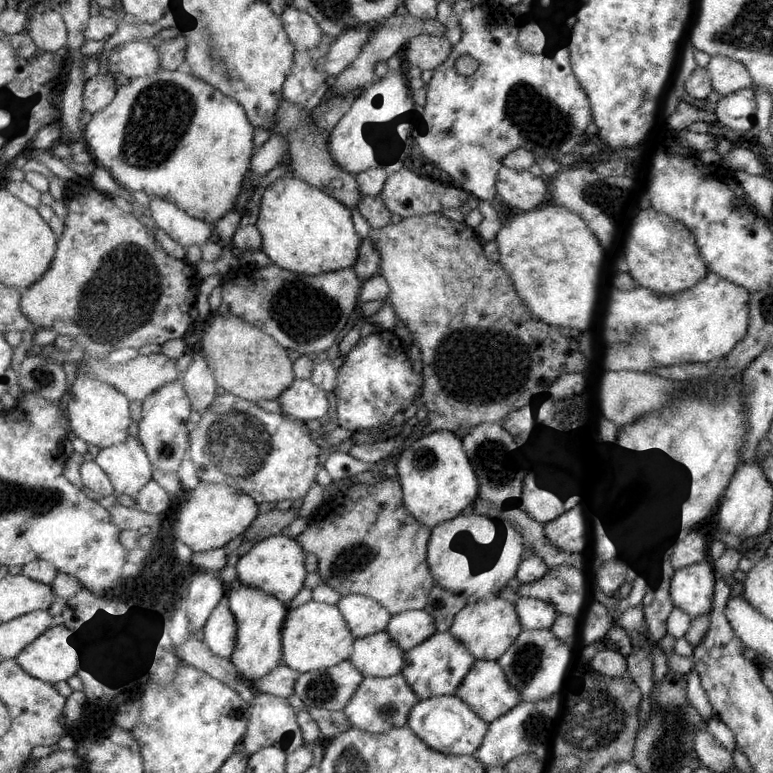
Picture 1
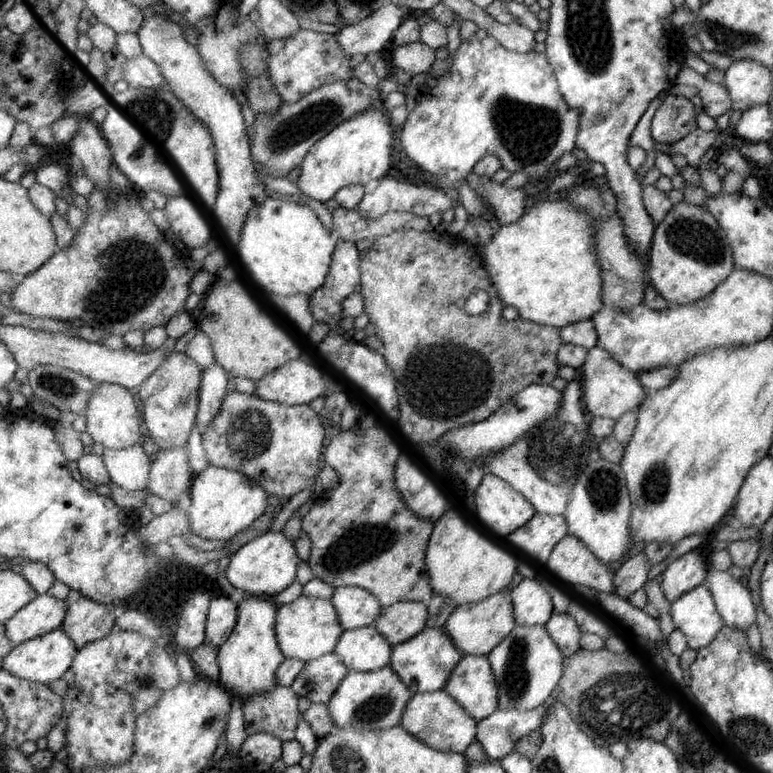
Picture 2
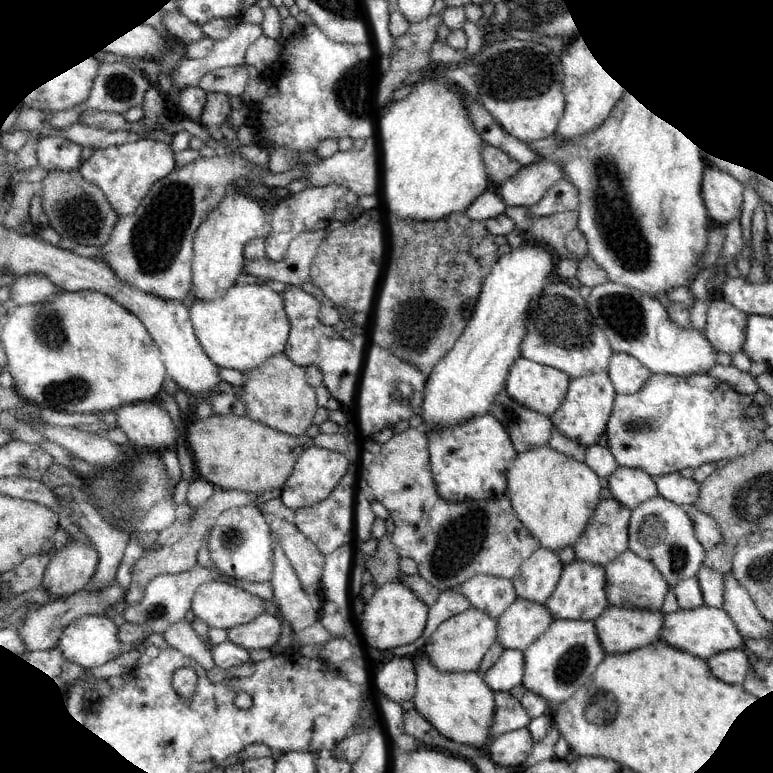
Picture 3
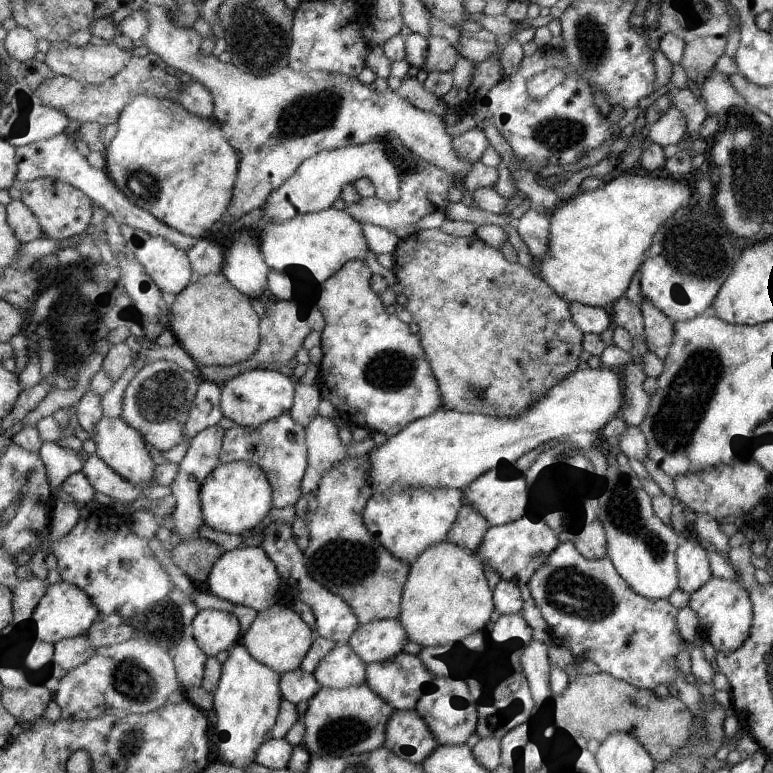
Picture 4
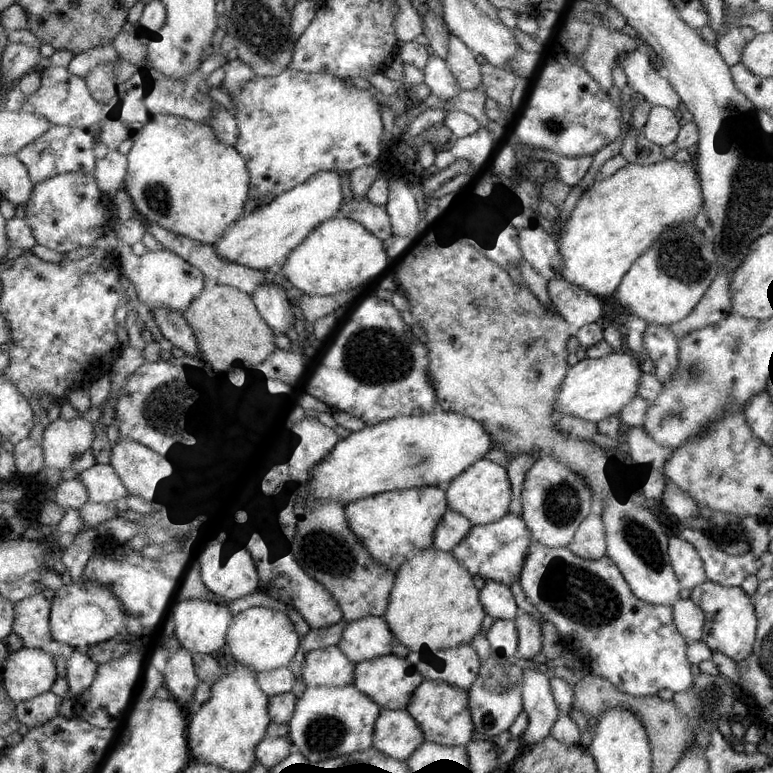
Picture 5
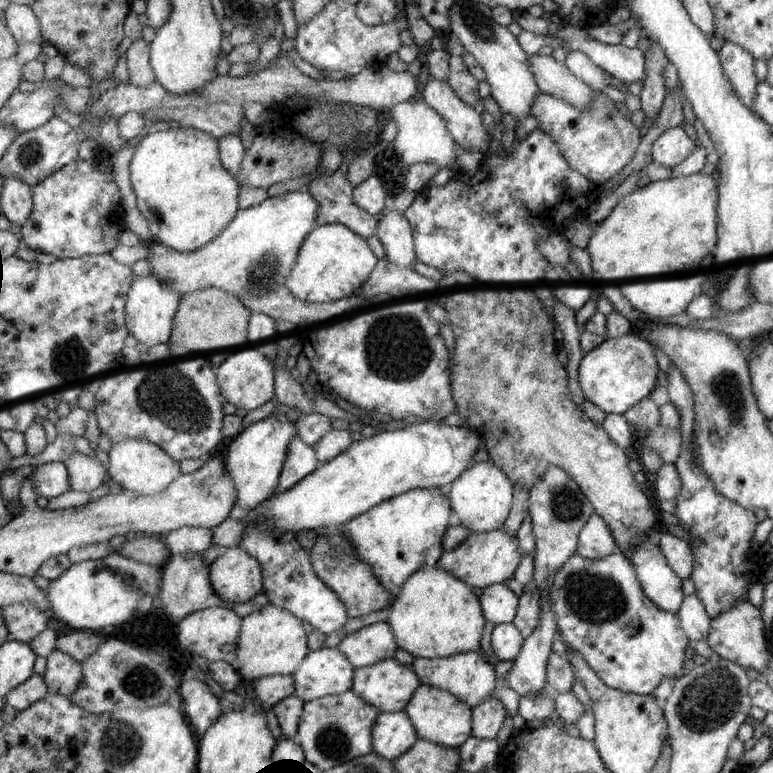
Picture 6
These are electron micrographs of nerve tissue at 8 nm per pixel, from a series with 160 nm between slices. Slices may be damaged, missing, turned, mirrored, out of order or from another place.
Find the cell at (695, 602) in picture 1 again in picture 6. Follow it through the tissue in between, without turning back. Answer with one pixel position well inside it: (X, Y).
(739, 635)

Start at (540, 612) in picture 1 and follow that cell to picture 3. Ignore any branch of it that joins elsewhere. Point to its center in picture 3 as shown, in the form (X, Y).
(633, 487)

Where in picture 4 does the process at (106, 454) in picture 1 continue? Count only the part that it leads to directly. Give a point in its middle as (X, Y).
(108, 481)

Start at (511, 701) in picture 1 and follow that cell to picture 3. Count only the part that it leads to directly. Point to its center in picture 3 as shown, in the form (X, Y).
(632, 582)

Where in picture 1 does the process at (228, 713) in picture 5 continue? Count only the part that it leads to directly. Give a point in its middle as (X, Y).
(261, 618)

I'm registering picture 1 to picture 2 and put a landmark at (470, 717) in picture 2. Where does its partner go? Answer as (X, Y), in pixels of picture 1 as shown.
(473, 726)

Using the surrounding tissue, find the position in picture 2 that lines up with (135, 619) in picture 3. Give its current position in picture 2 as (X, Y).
(44, 384)

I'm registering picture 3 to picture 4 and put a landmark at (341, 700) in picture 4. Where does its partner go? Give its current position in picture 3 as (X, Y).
(543, 655)

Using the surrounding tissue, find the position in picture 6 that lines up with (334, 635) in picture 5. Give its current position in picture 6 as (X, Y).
(343, 636)

